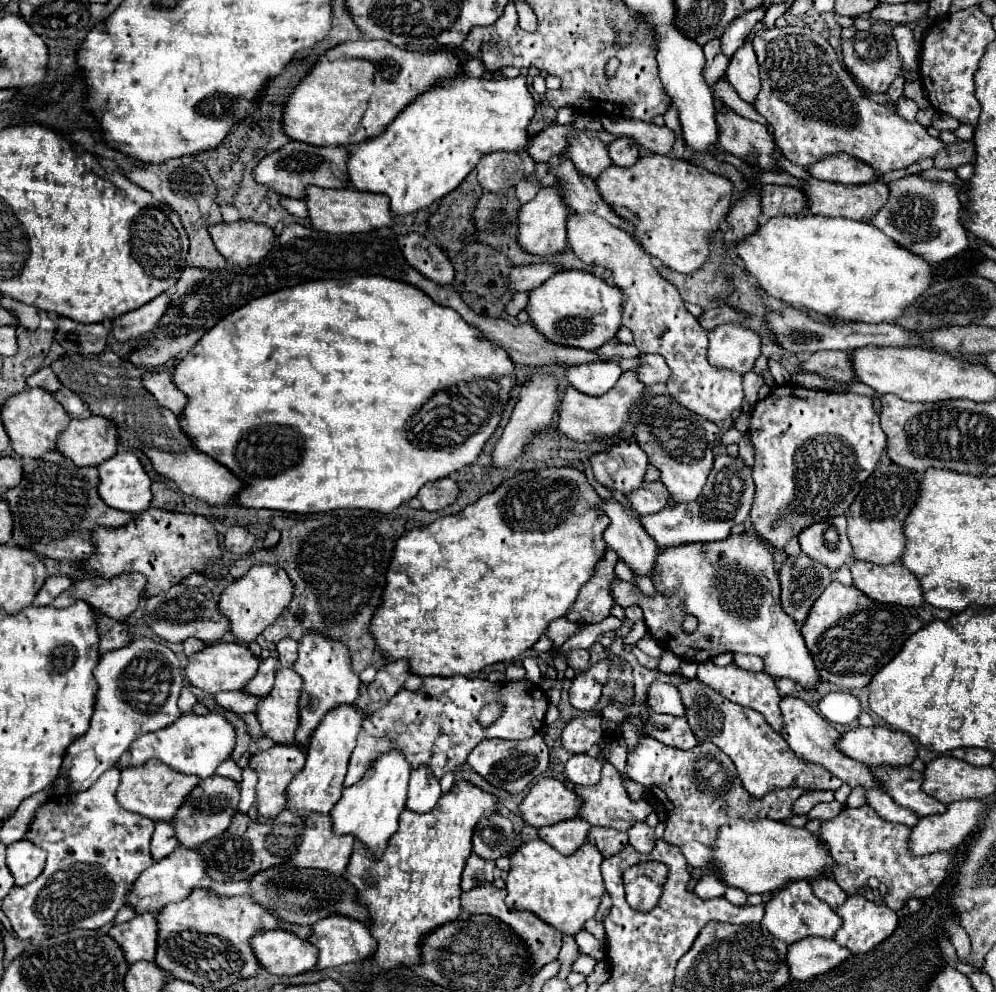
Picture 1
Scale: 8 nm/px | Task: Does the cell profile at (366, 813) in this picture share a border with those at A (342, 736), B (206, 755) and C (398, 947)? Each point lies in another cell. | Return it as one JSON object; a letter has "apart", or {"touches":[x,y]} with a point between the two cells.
{"A":{"touches":[338,800]},"B":"apart","C":{"touches":[387,841]}}

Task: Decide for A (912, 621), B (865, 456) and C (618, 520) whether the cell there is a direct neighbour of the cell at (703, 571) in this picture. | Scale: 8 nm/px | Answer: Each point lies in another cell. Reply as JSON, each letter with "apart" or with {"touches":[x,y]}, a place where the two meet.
{"A":{"touches":[810,653]},"B":{"touches":[757,535]},"C":{"touches":[656,563]}}

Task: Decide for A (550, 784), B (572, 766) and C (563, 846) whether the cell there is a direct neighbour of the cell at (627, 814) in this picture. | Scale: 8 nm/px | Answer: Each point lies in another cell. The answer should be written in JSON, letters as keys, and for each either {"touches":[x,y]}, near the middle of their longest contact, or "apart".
{"A":{"touches":[580,797]},"B":{"touches":[596,780]},"C":{"touches":[586,820]}}

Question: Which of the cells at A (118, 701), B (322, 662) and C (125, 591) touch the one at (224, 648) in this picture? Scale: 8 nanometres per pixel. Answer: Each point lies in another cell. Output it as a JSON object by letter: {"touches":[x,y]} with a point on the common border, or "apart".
{"A":{"touches":[184,672]},"B":"apart","C":"apart"}

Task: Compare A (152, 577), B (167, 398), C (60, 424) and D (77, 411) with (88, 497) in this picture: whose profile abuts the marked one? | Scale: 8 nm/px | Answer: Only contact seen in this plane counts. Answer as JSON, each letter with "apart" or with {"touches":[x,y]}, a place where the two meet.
{"A":{"touches":[106,527]},"B":"apart","C":{"touches":[40,456]},"D":"apart"}

